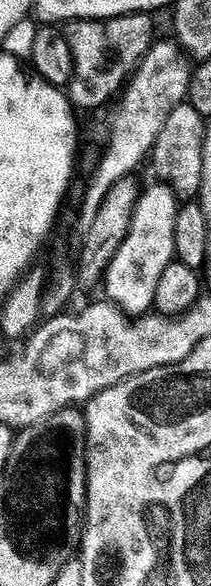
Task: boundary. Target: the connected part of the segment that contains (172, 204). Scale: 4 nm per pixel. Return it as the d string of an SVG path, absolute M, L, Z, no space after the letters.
M153 181L153 184L142 190L131 217L131 229L119 245L119 253L105 271L103 288L108 302L113 303L130 317L148 314L155 303L159 281L164 271L174 263L176 256L175 223L179 208L177 194L165 183Z

